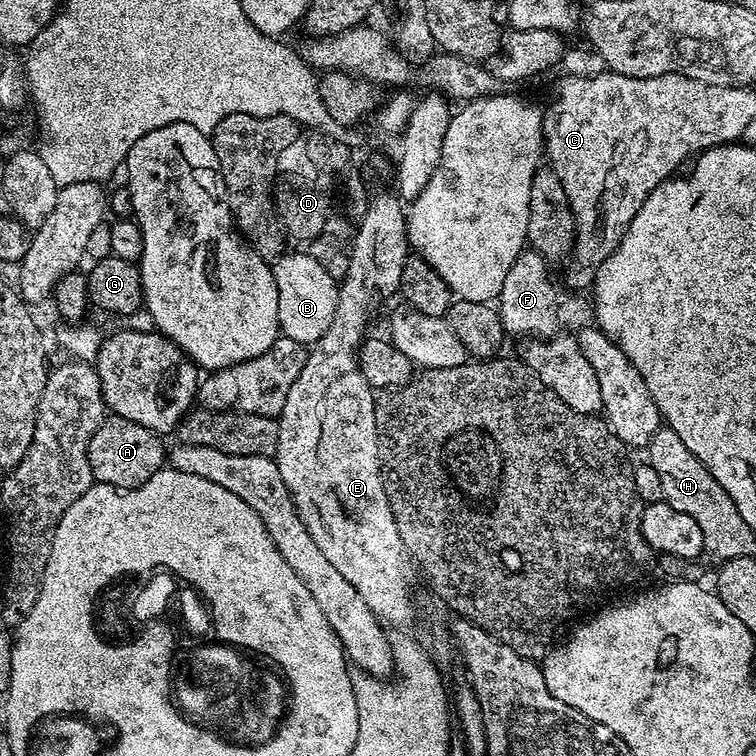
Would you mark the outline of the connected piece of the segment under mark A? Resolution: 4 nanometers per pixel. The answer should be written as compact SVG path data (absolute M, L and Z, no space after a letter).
M105 415L103 422L94 430L88 447L88 461L92 471L92 479L97 484L109 484L115 488L137 488L147 482L151 476L165 467L166 444L157 433L151 432L146 426L138 426L138 422L130 422L121 416Z

